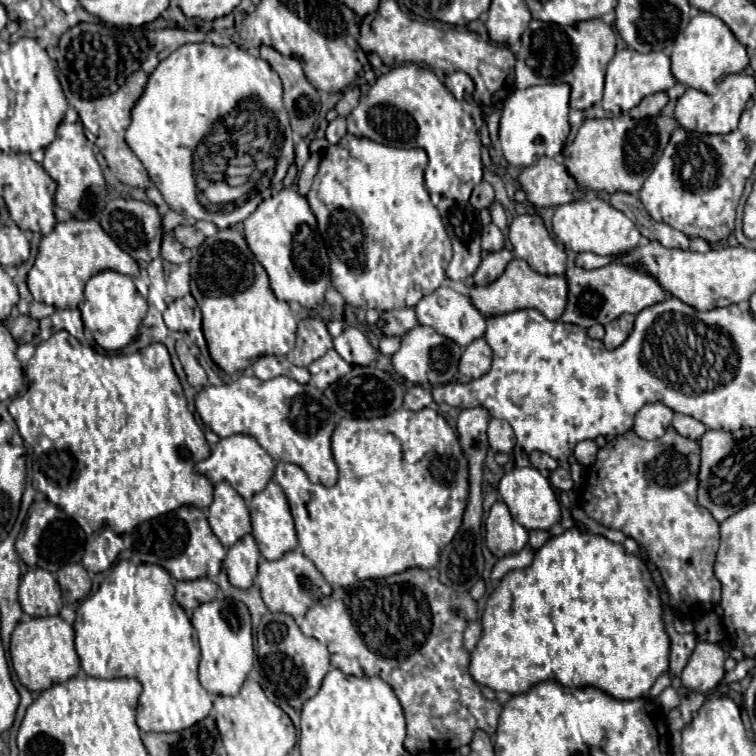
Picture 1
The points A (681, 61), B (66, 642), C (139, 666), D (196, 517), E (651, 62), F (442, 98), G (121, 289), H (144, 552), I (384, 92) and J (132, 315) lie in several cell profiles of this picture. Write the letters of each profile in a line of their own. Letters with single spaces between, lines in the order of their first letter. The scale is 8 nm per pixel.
A
B
C
D H
E
F I
G J

